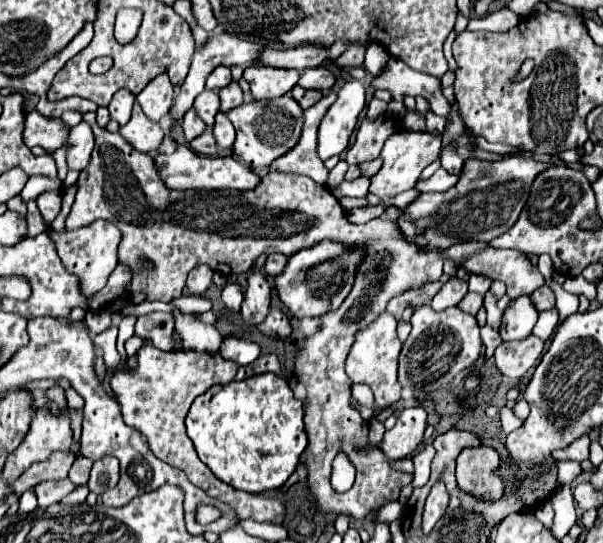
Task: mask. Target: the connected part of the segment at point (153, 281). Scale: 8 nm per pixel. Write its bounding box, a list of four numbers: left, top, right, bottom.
[66,113,546,519]

